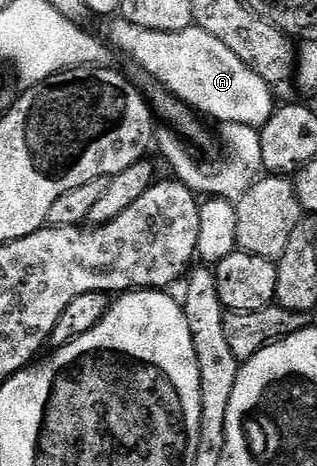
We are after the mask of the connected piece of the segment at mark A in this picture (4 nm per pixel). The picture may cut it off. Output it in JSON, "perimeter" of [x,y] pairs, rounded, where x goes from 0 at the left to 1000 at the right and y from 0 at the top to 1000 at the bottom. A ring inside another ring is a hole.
{"perimeter":[[[382,36],[356,39],[344,47],[344,94],[379,105],[495,180],[517,185],[571,221],[587,223],[634,249],[656,249],[688,258],[691,266],[770,268],[820,277],[855,253],[871,232],[871,210],[833,170],[782,146],[694,84],[672,82],[625,56],[599,56],[580,67],[511,69],[476,67],[467,60],[435,58],[404,49]]]}

